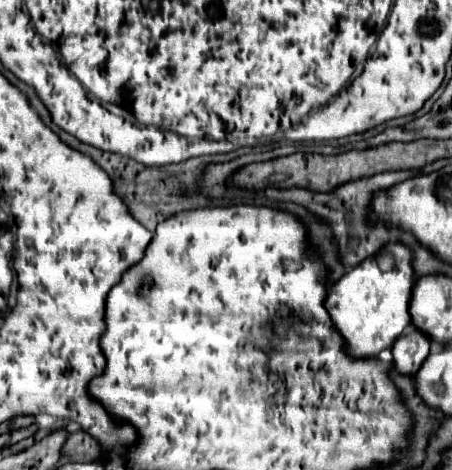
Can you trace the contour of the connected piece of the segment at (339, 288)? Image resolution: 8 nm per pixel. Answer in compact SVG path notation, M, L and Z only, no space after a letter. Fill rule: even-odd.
M388 245L378 255L364 259L340 281L332 285L324 301L326 311L334 323L334 329L344 337L344 351L352 359L372 359L392 343L410 325L410 293L414 275L410 267L412 253L404 245ZM382 259L382 261L378 261Z

